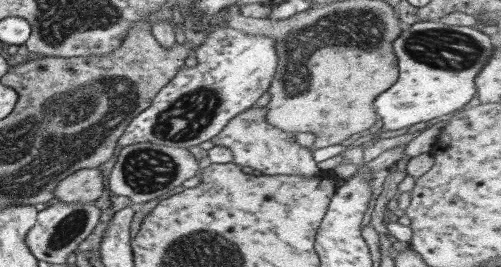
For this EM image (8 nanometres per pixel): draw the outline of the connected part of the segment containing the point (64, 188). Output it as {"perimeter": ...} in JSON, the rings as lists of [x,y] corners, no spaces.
{"perimeter":[[[95,168],[79,169],[56,182],[53,197],[65,203],[95,201],[103,190],[103,177]]]}

